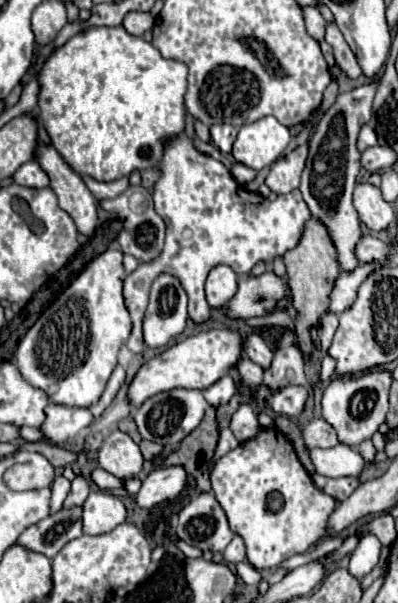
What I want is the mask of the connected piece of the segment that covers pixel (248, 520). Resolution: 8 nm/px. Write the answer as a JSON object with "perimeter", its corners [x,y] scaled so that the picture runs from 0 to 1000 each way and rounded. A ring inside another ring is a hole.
{"perimeter":[[[658,713],[648,726],[548,760],[528,779],[528,799],[583,882],[613,896],[618,922],[643,945],[693,945],[729,922],[774,915],[814,886],[819,859],[844,839],[834,823],[789,806],[719,723],[693,713]]]}

